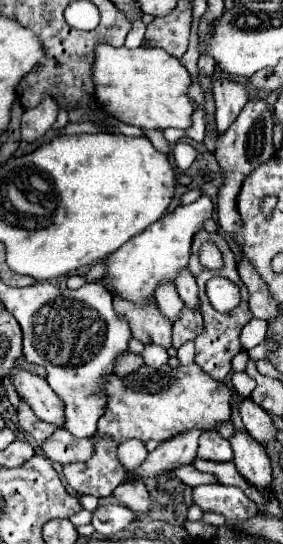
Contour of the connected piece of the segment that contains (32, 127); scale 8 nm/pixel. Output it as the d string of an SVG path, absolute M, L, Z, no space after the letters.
M46 96L36 108L26 110L22 116L22 140L32 142L44 136L56 122L56 114L58 114L58 104L50 96Z

